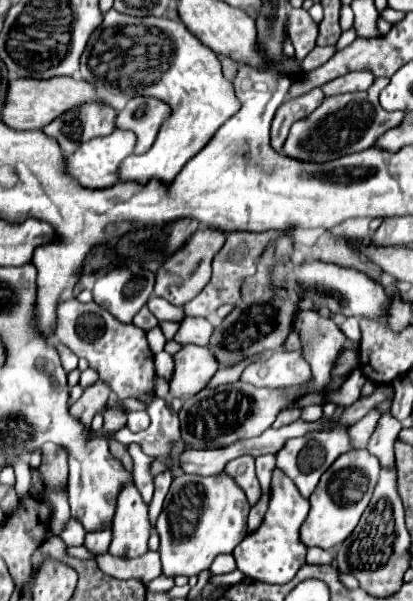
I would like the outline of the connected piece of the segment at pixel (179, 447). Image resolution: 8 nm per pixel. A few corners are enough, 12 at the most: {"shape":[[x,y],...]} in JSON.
{"shape":[[162,398],[146,408],[152,424],[142,432],[116,432],[124,446],[164,460],[182,474],[178,414]]}

